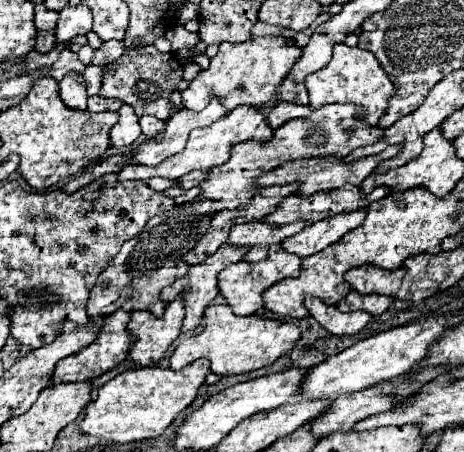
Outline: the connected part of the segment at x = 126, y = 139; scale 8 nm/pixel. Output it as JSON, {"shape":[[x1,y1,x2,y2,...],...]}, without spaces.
{"shape":[[123,104,123,106,119,108,119,120,117,120,117,124,111,128,109,136,111,136,111,146,113,146,113,148,131,146,131,144,141,136,139,118,137,118,137,114,131,110,131,106]]}

